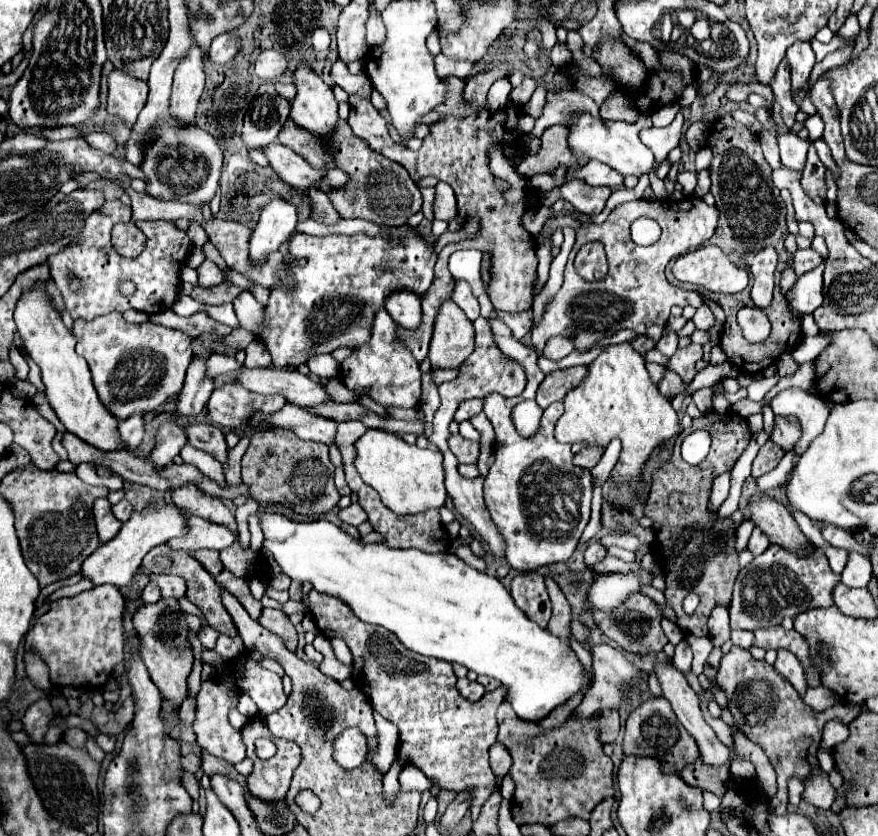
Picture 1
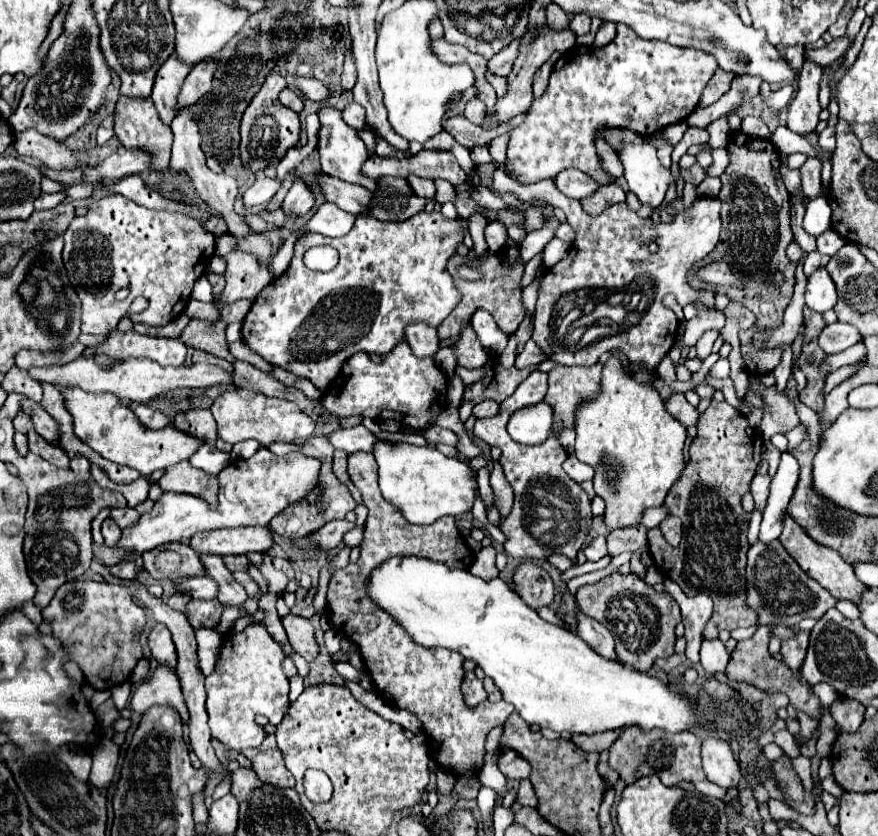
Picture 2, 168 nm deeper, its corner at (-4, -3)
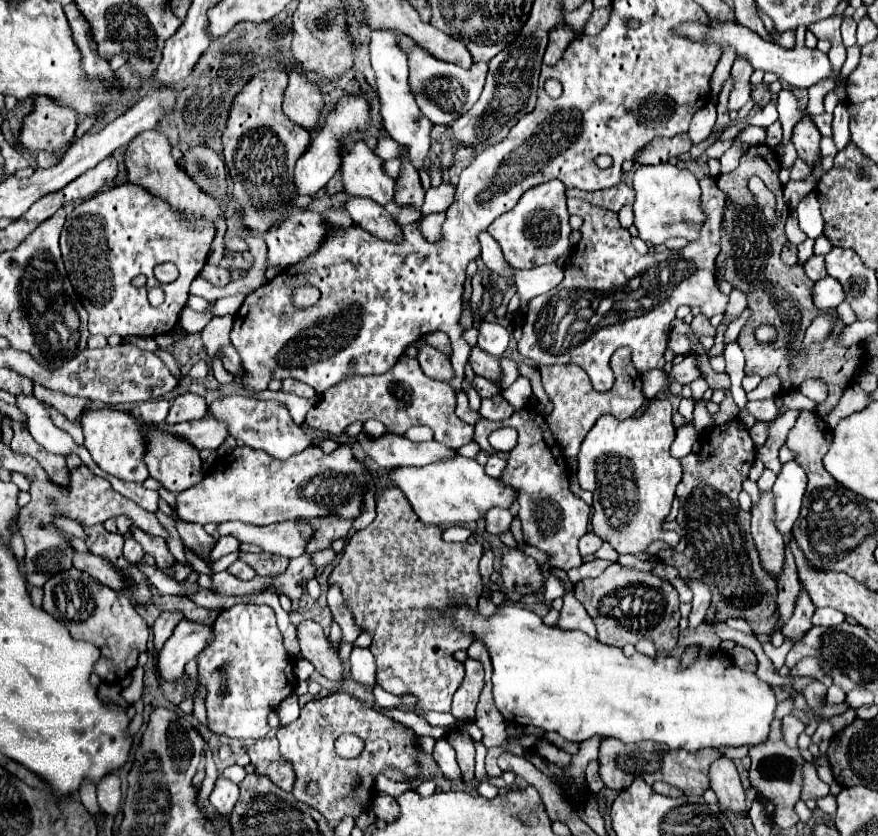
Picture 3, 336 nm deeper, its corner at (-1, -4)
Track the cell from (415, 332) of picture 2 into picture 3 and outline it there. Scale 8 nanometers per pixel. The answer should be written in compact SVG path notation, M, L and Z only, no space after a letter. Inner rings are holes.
M424 343L422 347L418 347L418 361L420 361L420 367L422 371L428 375L428 377L436 377L440 381L450 381L452 379L452 365L450 365L450 359L444 357L438 349L434 349L432 345Z

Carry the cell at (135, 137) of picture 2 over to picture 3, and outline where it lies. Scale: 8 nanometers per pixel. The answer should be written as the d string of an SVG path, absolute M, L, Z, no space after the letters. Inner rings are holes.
M148 129L148 131L138 133L126 145L126 153L124 153L124 165L128 169L128 181L148 189L150 193L154 193L158 197L164 197L174 209L184 211L188 217L208 217L210 221L214 221L216 217L222 217L222 209L218 207L218 203L208 193L204 193L186 173L182 173L178 169L170 149L172 149L172 145L162 131Z

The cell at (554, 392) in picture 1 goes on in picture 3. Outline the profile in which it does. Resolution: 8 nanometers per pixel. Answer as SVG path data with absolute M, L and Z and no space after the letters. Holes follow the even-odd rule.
M620 347L612 359L610 359L610 369L614 371L614 387L606 393L598 393L594 391L590 377L584 373L584 369L580 369L578 365L548 365L548 367L540 367L540 375L542 375L542 387L546 391L546 395L550 397L554 409L552 413L546 417L546 423L550 425L550 431L554 435L554 439L558 441L558 445L562 447L566 457L576 457L582 439L586 437L588 429L596 423L596 419L604 413L614 415L616 419L628 419L632 417L642 403L646 401L646 397L642 395L642 381L640 381L640 373L634 369L632 361L630 361L630 349Z

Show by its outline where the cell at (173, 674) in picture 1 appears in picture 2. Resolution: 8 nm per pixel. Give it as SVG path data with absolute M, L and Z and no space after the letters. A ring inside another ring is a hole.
M157 624L151 630L149 648L151 648L151 654L157 658L157 662L167 664L171 668L177 666L177 650L175 650L175 644L171 640L171 634L167 632L167 626Z

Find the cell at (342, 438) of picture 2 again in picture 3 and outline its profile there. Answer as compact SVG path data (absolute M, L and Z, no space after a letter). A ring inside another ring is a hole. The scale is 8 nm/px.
M364 431L356 437L362 451L382 469L392 469L400 465L428 465L444 457L454 457L456 451L440 445L438 441L412 443L402 435L386 433L382 437L368 437Z

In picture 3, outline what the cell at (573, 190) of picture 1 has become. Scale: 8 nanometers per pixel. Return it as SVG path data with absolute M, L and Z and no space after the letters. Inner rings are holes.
M620 183L612 189L604 189L604 191L580 191L580 189L568 189L568 197L578 197L578 199L584 199L596 207L602 207L602 209L610 209L610 211L620 211L624 205L632 203L632 197L634 197L634 191Z

